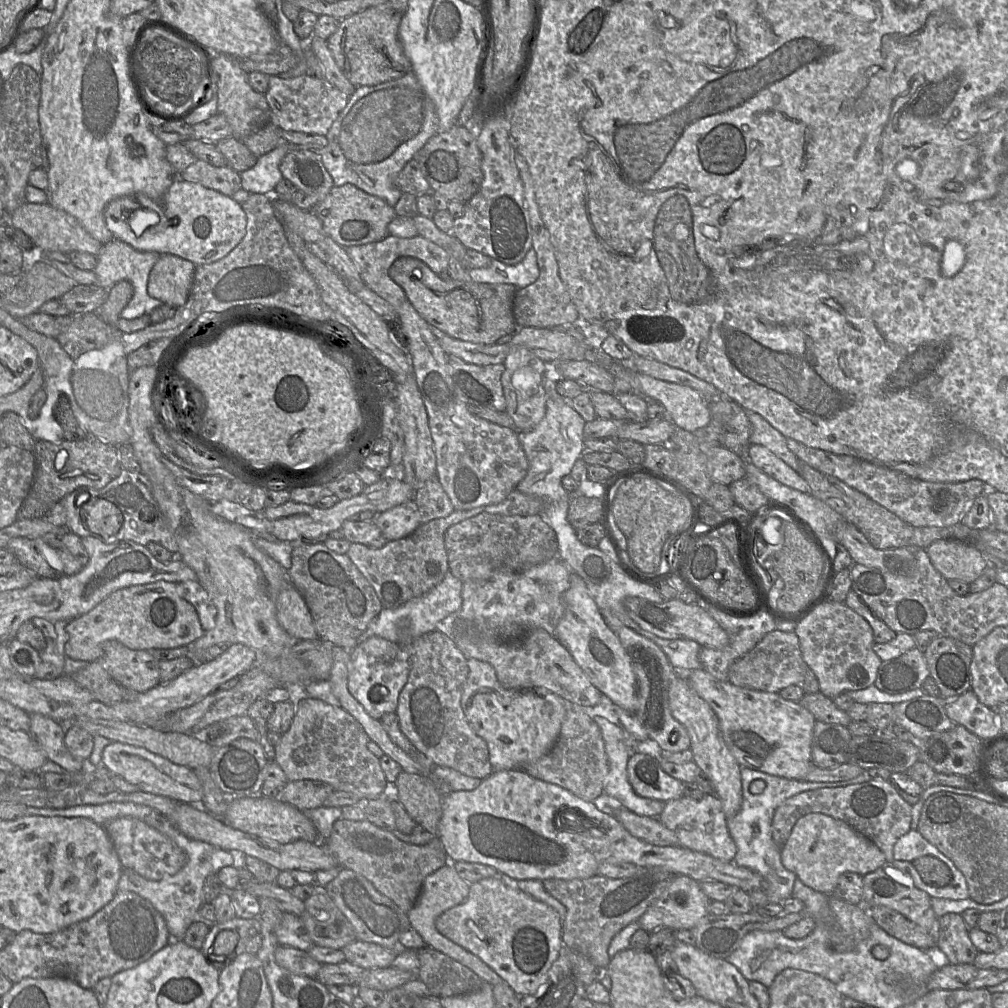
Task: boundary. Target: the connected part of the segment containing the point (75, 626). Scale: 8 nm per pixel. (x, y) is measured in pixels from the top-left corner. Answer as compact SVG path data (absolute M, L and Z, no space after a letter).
M164 580L112 592L89 612L68 621L66 631L69 639L64 646L65 655L87 662L96 661L103 655L102 644L107 640L117 640L133 650L171 649L187 646L205 633L195 608L179 595L177 583Z

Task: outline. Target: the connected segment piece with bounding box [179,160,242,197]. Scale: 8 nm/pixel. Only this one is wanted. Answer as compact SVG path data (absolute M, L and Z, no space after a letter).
M196 160L189 165L179 178L199 183L206 188L216 190L224 195L232 196L241 187L240 174L229 166L213 166L212 164Z

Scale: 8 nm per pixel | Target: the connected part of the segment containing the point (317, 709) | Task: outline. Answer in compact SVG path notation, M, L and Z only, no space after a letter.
M307 696L291 702L295 703L292 723L274 746L274 760L288 781L322 781L332 786L334 791L351 793L362 801L390 794L391 786L379 758L367 748L370 739L353 716L342 707Z

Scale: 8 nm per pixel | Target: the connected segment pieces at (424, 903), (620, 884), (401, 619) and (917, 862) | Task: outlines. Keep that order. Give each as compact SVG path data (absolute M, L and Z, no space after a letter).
M450 862L425 878L418 899L414 906L407 912L407 915L410 927L419 933L425 946L432 947L458 961L462 965L471 969L483 982L489 983L493 986L504 982L503 979L480 958L443 936L435 927L435 920L442 913L463 903L467 899L469 886L470 884L460 878Z
M639 867L634 875L626 878L612 879L597 874L586 879L545 879L542 883L544 889L566 908L566 915L561 919L561 940L564 947L585 956L599 970L605 970L610 961L607 950L612 938L628 924L637 921L674 876L676 875L661 867Z
M448 571L444 579L426 594L413 598L396 609L382 608L366 630L358 638L358 643L372 636L378 636L399 646L410 646L413 640L436 630L438 622L451 614L456 614L462 606L462 582Z
M924 855L911 861L913 867L925 883L925 889L932 892L945 892L958 888L953 883L953 878L948 866L943 861L931 855Z

